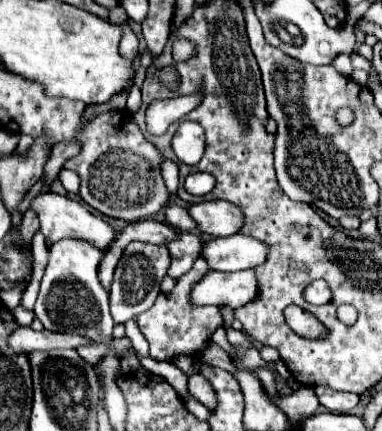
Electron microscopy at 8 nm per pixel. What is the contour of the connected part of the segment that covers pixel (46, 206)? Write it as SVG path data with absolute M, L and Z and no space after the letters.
M47 192L47 194L37 194L31 200L31 208L35 208L39 220L41 220L41 232L45 238L49 238L51 242L57 242L61 238L77 238L77 240L85 240L85 242L93 242L93 246L97 246L99 250L107 250L117 232L97 214L89 212L81 202L69 198L69 196L59 196L55 192Z

